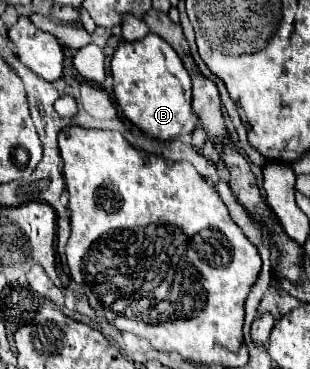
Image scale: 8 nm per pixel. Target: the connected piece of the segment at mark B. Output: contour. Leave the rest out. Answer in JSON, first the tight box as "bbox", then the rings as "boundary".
{"bbox":[112,33,198,139],"boundary":[[[148,33],[140,41],[122,41],[114,51],[112,63],[114,97],[126,115],[140,131],[154,139],[174,139],[180,133],[192,133],[198,127],[198,117],[192,113],[190,75],[184,69],[176,51],[156,33]]]}

